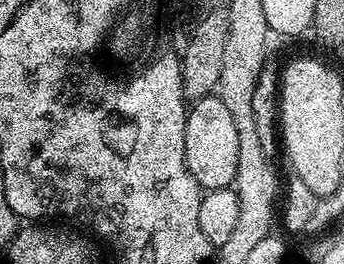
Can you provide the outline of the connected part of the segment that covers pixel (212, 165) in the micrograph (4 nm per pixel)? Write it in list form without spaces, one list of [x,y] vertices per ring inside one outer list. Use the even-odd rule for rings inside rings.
[[[209,94],[195,101],[187,109],[188,121],[184,131],[186,146],[186,166],[192,177],[200,184],[201,189],[214,192],[219,188],[232,188],[238,174],[238,130],[234,127],[234,118],[230,118],[230,110],[226,110],[226,102],[219,95]]]

